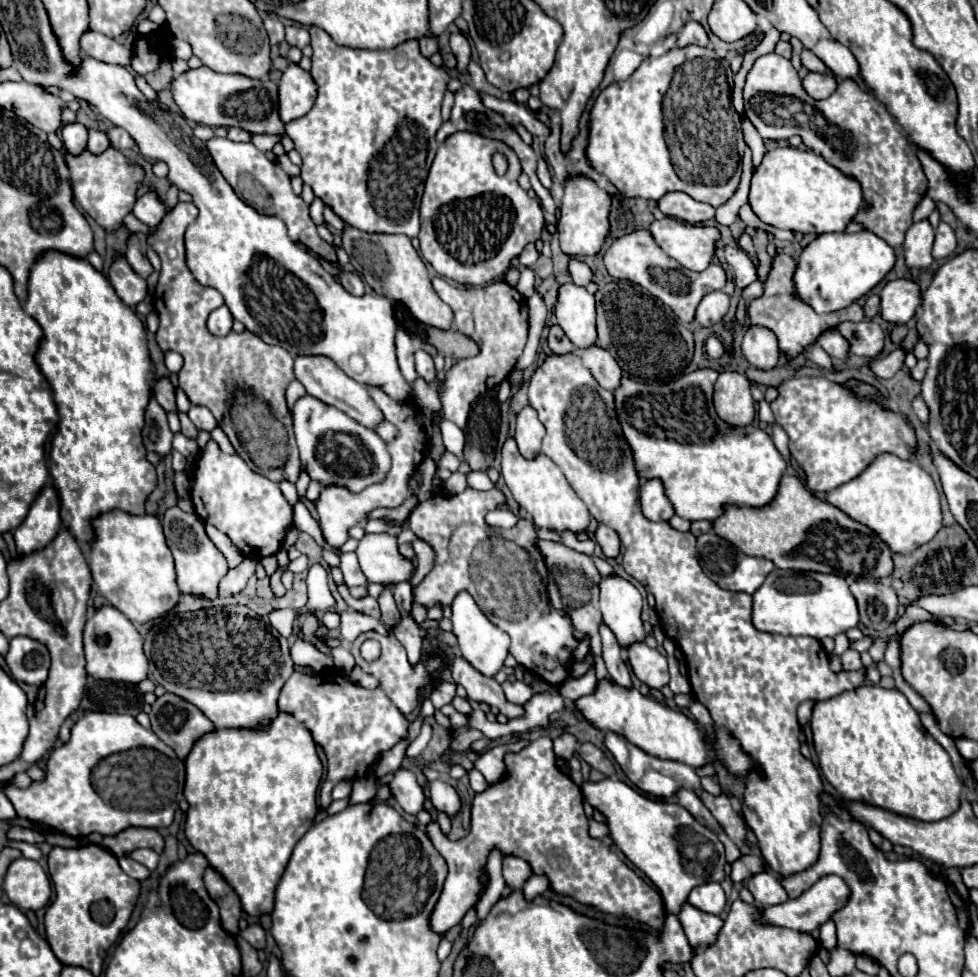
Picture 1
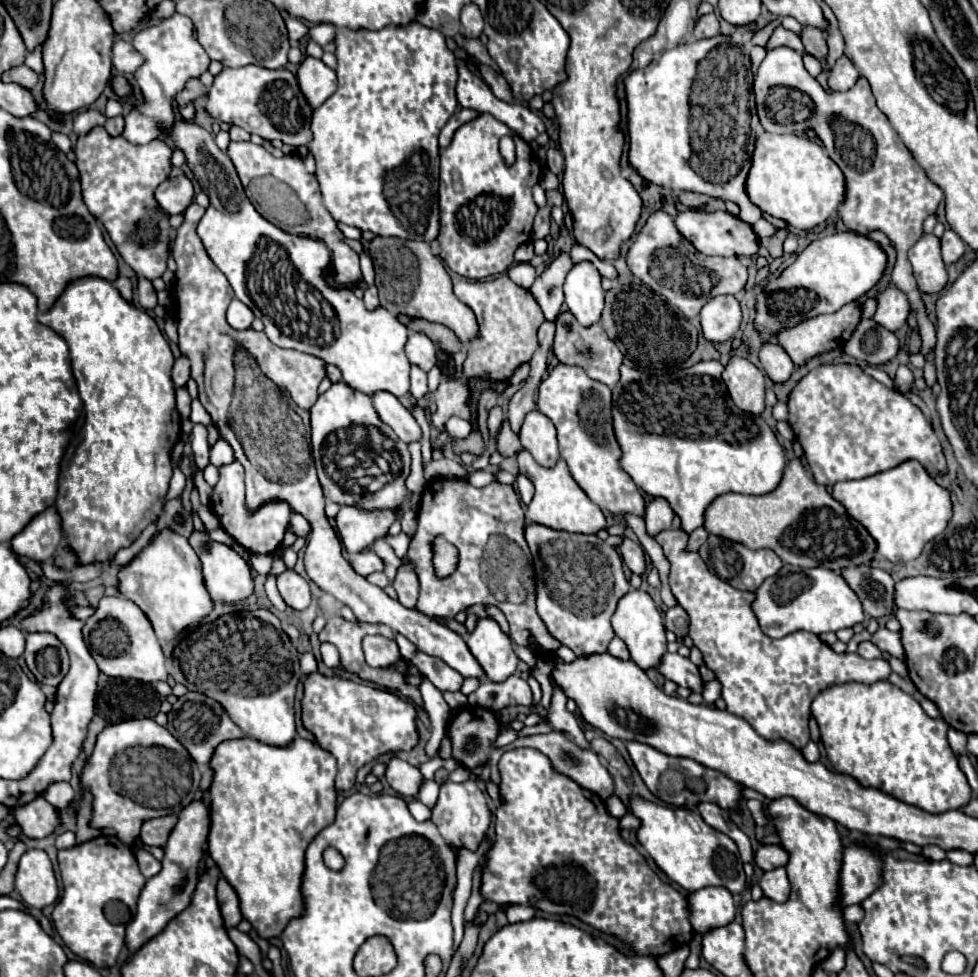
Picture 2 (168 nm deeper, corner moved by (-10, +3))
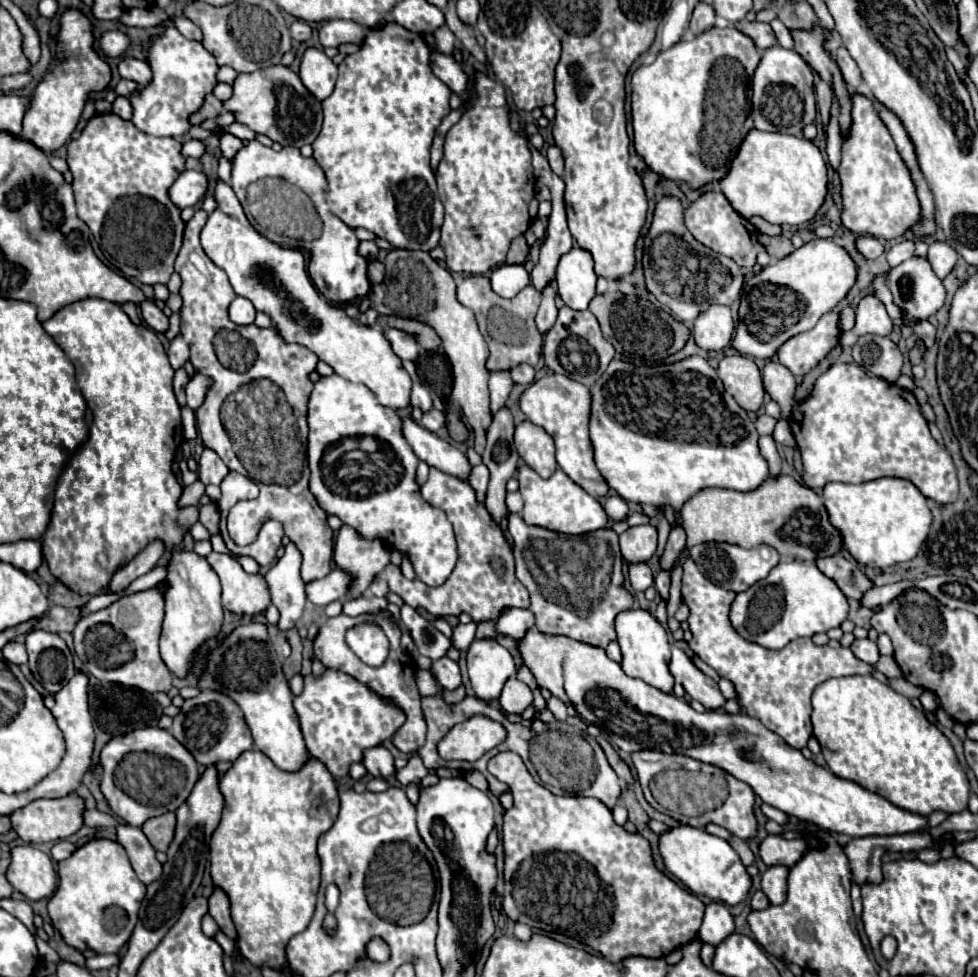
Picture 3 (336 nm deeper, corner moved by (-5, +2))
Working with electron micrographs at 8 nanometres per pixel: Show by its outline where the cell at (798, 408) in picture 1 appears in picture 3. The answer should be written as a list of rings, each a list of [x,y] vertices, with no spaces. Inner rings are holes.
[[[835,362],[813,386],[811,396],[801,402],[789,426],[797,440],[803,458],[803,484],[811,490],[823,488],[827,482],[849,482],[861,484],[869,480],[877,480],[883,476],[905,478],[913,482],[919,492],[927,500],[935,500],[939,504],[951,504],[957,500],[959,484],[957,484],[957,470],[949,452],[935,442],[929,432],[929,424],[921,414],[921,408],[913,396],[913,392],[903,390],[883,378],[867,376],[861,366],[857,364],[843,364]]]

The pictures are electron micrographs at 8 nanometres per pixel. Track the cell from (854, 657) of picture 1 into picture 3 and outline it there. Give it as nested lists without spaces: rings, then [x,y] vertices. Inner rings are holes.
[[[865,638],[865,640],[855,640],[853,644],[851,644],[851,652],[859,658],[859,660],[863,660],[863,662],[867,662],[867,664],[875,664],[877,660],[879,660],[879,650],[877,650],[877,644],[875,642],[871,642],[869,638]]]

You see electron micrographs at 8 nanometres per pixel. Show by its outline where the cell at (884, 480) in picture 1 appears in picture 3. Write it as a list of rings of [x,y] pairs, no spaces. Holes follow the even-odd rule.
[[[877,478],[863,484],[829,482],[821,494],[829,522],[841,530],[845,550],[855,562],[869,568],[887,568],[899,562],[913,560],[921,550],[931,526],[927,498],[901,478]]]

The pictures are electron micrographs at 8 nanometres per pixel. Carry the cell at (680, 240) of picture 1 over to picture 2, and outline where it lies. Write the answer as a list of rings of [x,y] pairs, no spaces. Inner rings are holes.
[[[686,209],[678,213],[674,223],[676,229],[682,233],[682,237],[686,237],[686,241],[690,241],[704,255],[732,257],[732,255],[754,255],[758,251],[758,237],[752,235],[752,227],[726,211],[708,213],[698,209]]]

